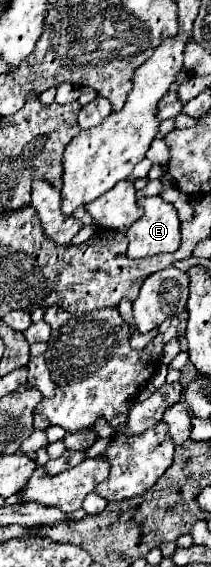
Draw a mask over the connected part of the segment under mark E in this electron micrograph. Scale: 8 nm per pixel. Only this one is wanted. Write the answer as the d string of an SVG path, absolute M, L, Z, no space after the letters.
M142 197L138 199L138 205L144 209L144 215L126 231L130 241L128 257L142 259L158 253L174 253L180 247L180 221L174 205L166 203L162 197Z

